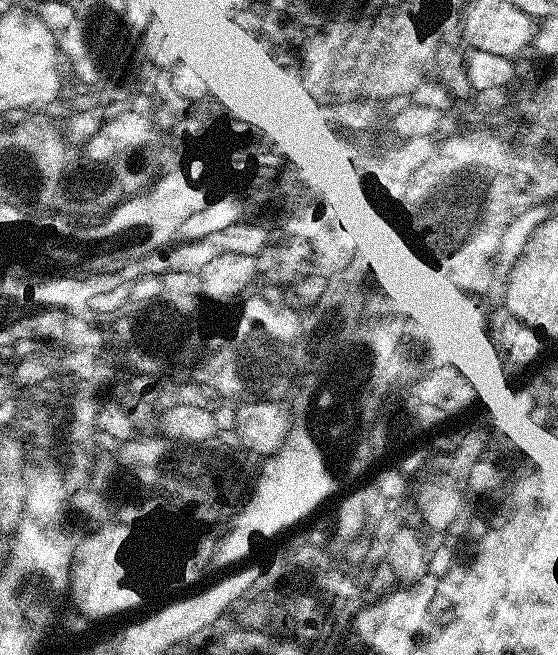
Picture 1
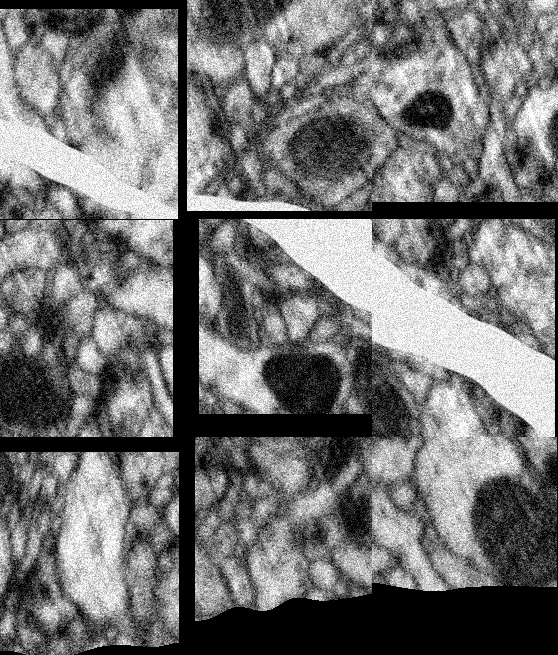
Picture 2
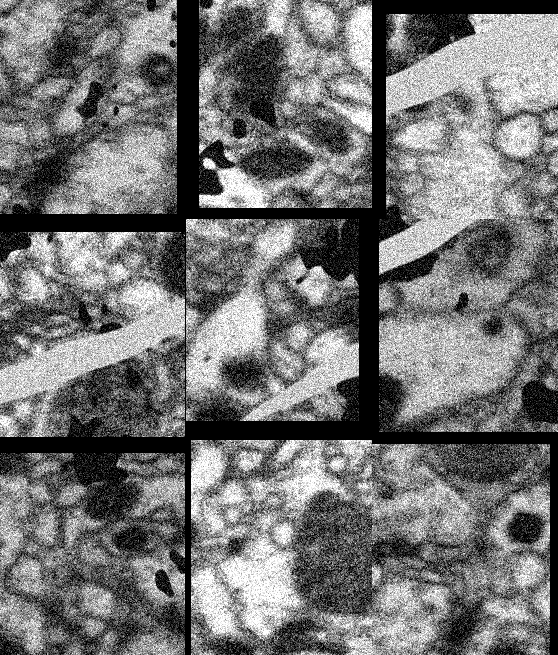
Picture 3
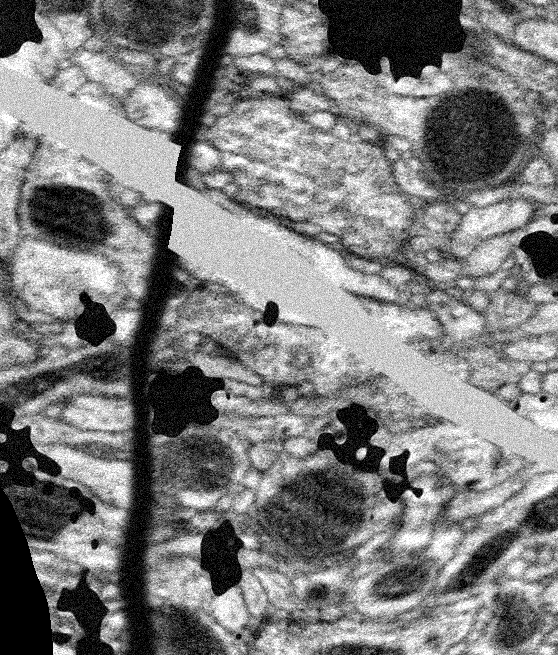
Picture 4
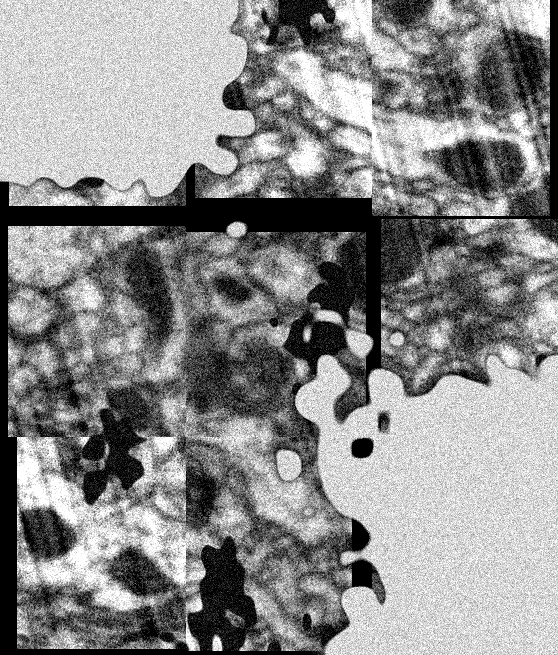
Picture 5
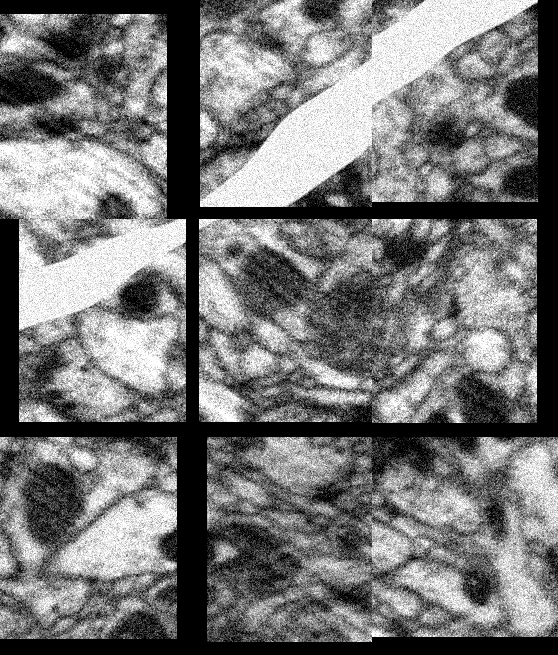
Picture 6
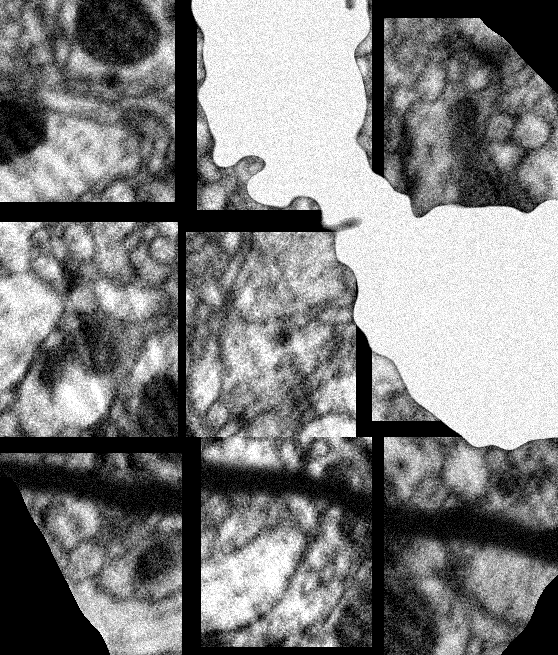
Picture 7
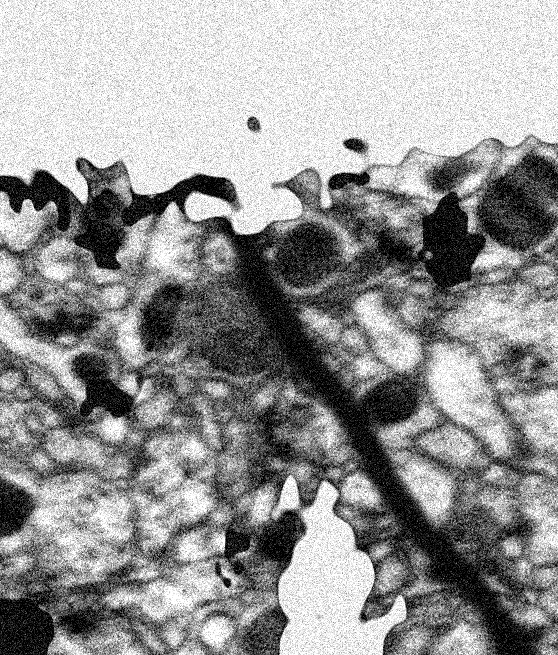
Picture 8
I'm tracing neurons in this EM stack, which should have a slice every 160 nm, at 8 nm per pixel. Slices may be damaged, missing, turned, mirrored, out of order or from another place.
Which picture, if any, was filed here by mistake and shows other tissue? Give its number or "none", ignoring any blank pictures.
4

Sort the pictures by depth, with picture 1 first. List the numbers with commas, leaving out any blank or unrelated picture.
1, 5, 8, 6, 3, 2, 7

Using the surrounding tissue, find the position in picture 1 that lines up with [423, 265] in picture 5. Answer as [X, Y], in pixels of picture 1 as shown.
[128, 351]

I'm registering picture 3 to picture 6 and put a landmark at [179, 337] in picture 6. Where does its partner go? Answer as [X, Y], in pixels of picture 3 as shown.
[262, 374]

